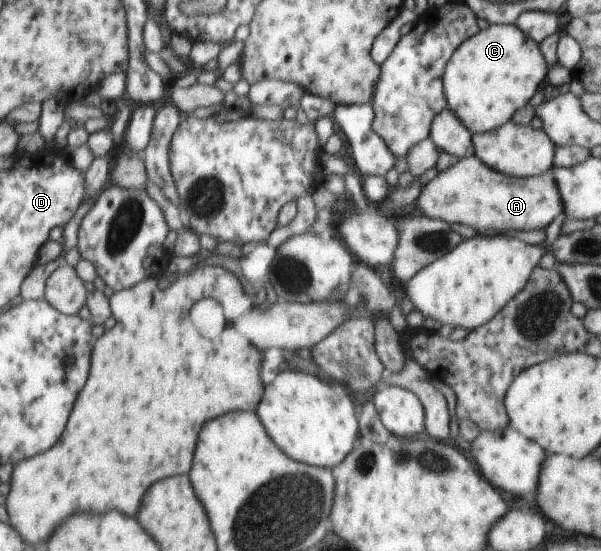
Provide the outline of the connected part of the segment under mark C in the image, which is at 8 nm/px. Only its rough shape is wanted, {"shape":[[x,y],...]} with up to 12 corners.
{"shape":[[514,24],[454,51],[446,108],[471,135],[496,130],[546,67]]}

